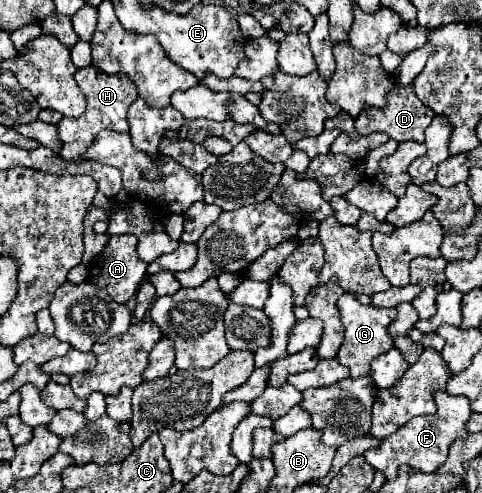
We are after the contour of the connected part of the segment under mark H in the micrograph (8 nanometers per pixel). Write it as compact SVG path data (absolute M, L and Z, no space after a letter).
M94 65L78 69L74 77L76 77L76 83L78 83L80 91L86 95L86 111L78 119L64 117L58 123L58 133L60 133L60 139L62 139L60 157L70 159L70 161L84 161L84 153L88 151L94 137L102 129L128 131L126 113L128 113L128 107L132 105L132 101L138 97L138 93L136 93L136 85L130 81L130 77L124 77L124 73L106 75L100 69L96 69Z

